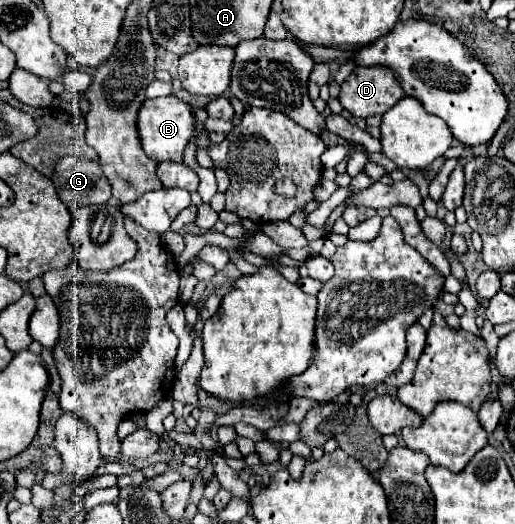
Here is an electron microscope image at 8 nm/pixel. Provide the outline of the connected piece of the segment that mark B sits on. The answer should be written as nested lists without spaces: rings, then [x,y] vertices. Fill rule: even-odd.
[[[161,96],[161,98],[145,98],[145,104],[141,104],[141,112],[137,112],[137,132],[141,140],[143,152],[155,160],[171,160],[171,162],[183,162],[183,150],[189,144],[193,136],[193,116],[189,104],[175,96]]]

